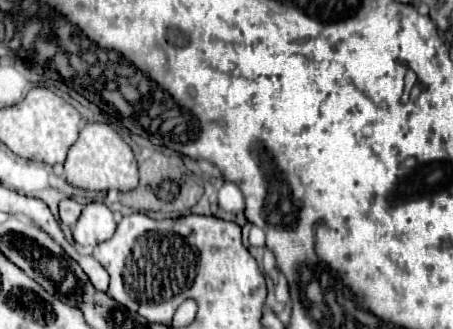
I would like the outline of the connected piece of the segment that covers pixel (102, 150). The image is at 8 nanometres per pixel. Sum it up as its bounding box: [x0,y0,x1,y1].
[65,122,139,192]

